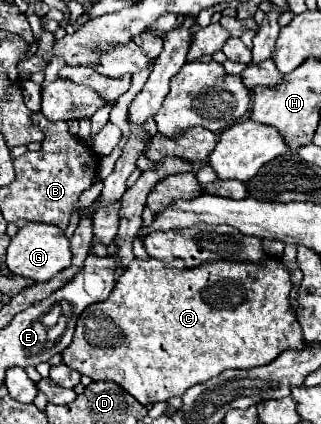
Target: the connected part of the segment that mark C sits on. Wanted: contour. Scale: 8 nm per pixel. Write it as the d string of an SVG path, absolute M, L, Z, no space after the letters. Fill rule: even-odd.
M275 258L275 264L271 262L263 262L263 264L251 264L251 262L209 262L205 266L197 266L197 268L163 268L159 262L155 260L133 260L127 264L127 270L123 270L123 274L117 278L117 284L113 288L113 292L109 294L109 298L105 302L97 302L87 306L87 310L83 310L83 314L77 320L77 330L73 336L73 342L67 350L63 350L63 362L81 372L83 376L89 376L93 380L111 380L117 382L123 390L127 390L137 402L141 402L143 406L147 404L155 404L155 402L167 402L173 396L181 396L187 388L199 384L199 382L207 382L213 376L221 374L223 370L229 368L255 368L255 366L265 366L267 362L273 362L283 350L289 348L303 348L303 332L301 326L297 322L297 318L291 314L289 310L289 290L291 290L291 280L289 280L289 272L283 264L281 258Z

